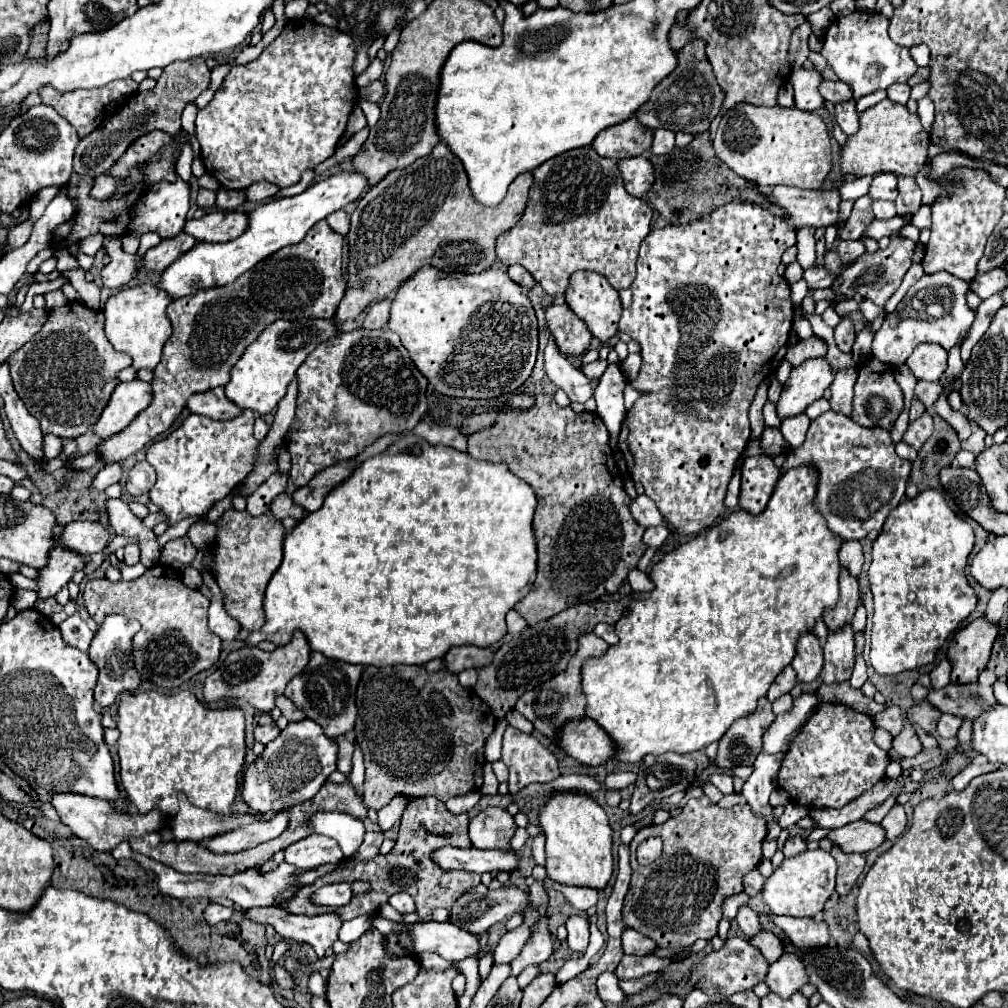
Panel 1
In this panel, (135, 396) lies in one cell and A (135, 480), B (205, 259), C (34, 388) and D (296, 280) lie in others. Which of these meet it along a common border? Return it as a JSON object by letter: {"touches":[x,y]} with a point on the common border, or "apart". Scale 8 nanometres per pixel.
{"A":"apart","B":"apart","C":{"touches":[106,405]},"D":{"touches":[135,417]}}

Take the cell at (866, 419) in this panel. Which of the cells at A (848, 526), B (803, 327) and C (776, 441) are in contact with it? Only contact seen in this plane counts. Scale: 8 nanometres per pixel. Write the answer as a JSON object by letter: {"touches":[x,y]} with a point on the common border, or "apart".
{"A":{"touches":[866,426]},"B":"apart","C":"apart"}

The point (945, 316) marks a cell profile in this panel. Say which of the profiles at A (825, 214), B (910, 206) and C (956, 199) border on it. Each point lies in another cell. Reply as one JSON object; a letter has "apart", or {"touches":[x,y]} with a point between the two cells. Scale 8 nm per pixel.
{"A":"apart","B":"apart","C":{"touches":[950,273]}}

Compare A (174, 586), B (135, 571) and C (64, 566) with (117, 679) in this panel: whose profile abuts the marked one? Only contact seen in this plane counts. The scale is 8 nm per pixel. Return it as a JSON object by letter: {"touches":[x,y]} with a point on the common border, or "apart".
{"A":{"touches":[132,638]},"B":"apart","C":"apart"}

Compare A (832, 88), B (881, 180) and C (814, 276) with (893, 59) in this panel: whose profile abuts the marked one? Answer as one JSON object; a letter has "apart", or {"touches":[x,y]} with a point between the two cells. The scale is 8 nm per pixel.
{"A":{"touches":[849,86]},"B":"apart","C":"apart"}

